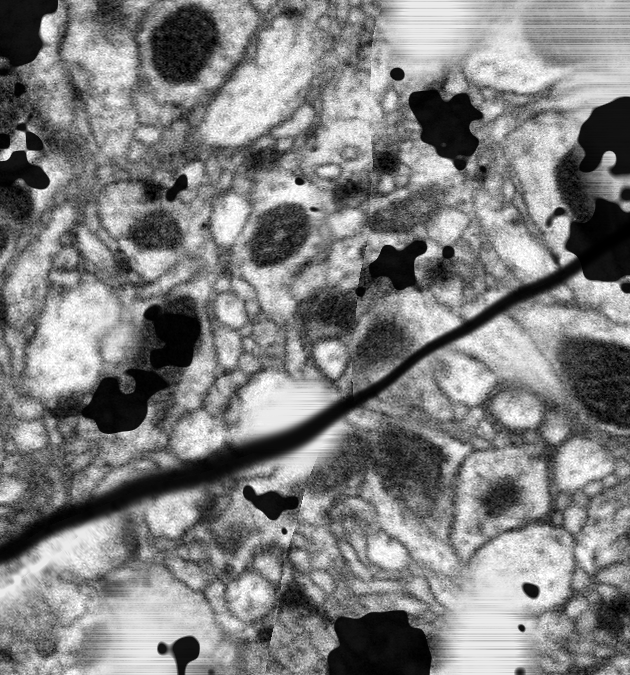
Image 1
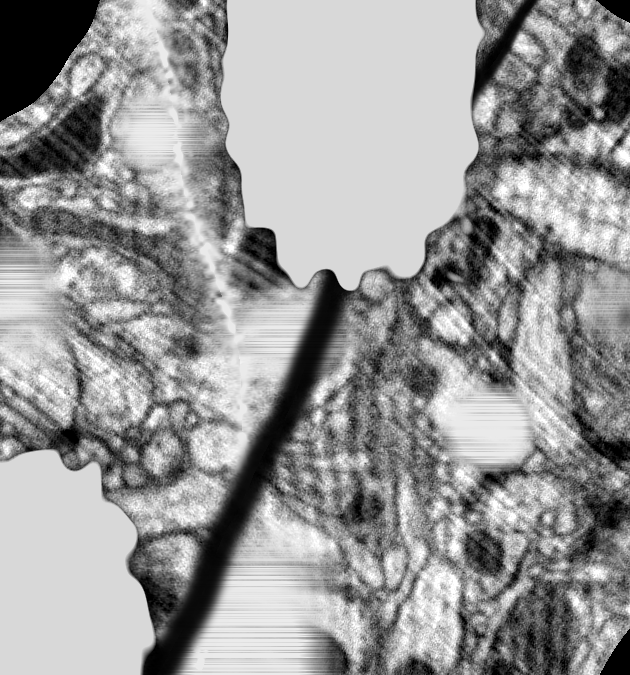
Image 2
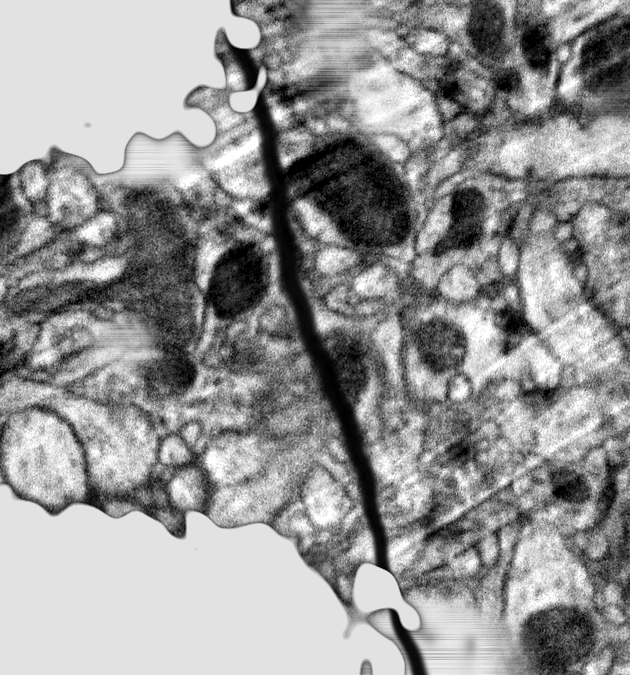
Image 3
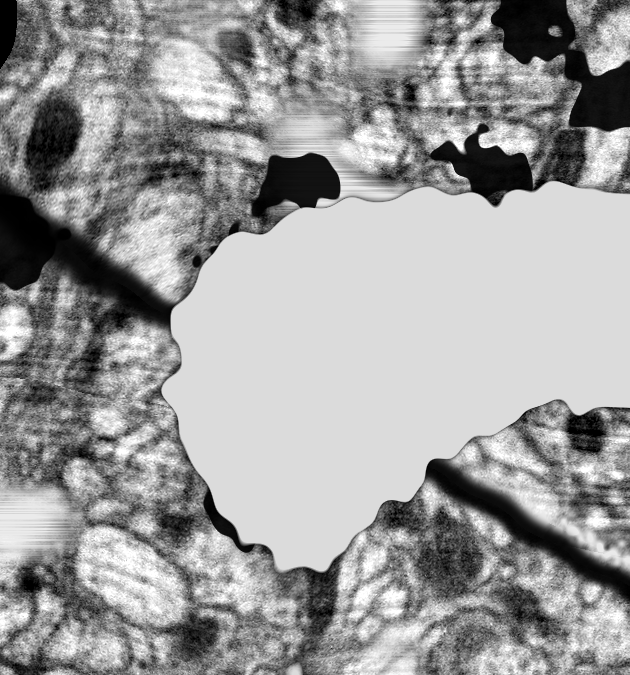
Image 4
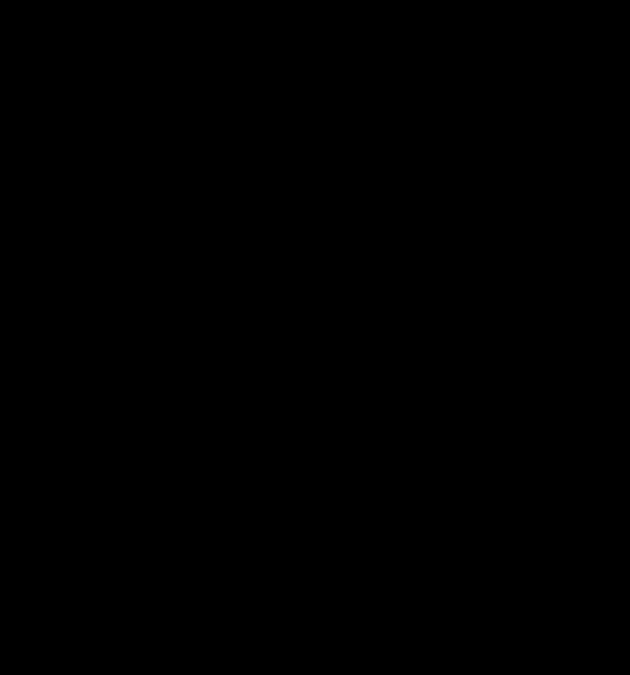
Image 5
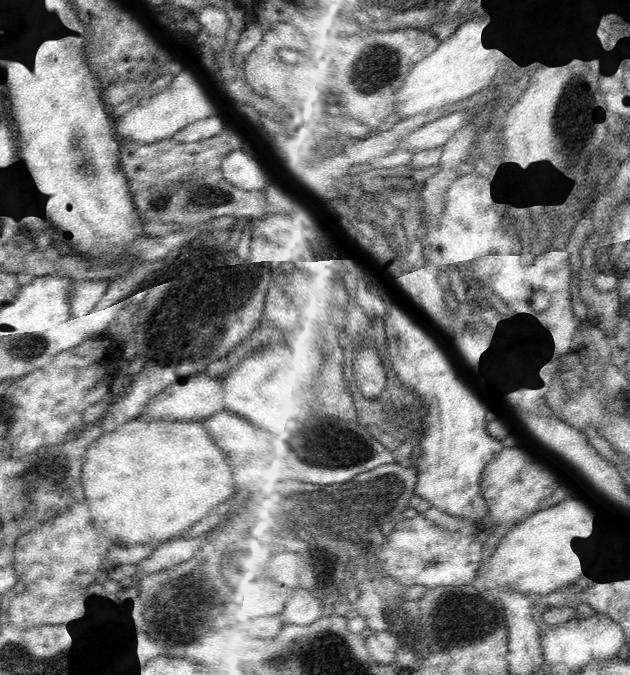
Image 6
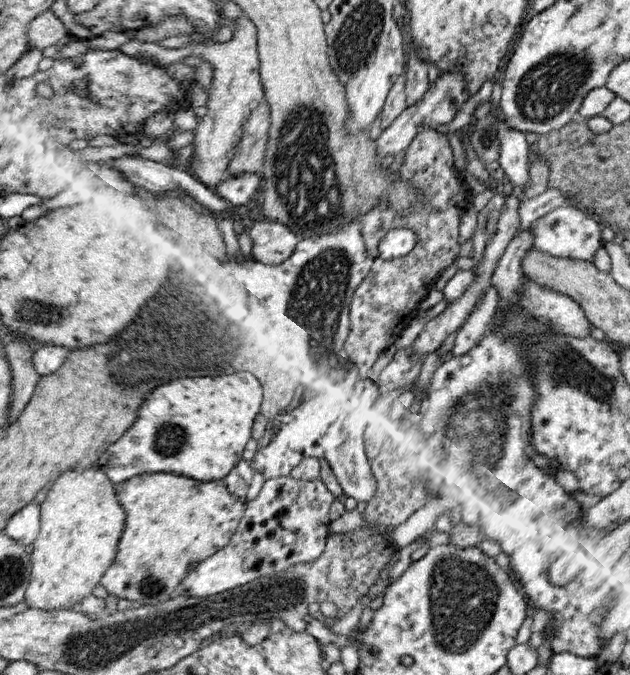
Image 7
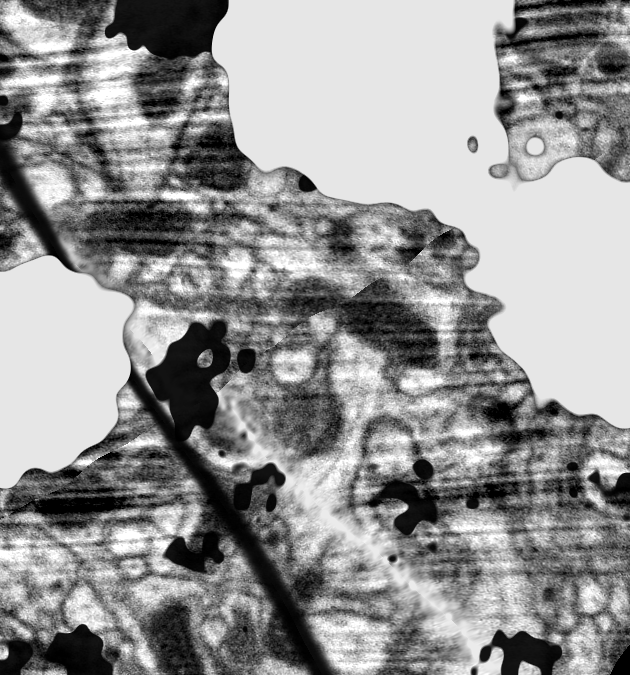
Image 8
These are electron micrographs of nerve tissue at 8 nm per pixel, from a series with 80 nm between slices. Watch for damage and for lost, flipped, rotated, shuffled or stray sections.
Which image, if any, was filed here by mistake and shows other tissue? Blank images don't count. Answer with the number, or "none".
7

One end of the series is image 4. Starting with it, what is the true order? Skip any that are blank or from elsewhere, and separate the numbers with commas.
4, 8, 6, 2, 3, 1

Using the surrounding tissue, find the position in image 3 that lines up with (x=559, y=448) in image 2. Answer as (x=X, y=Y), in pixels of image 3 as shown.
(x=587, y=346)

